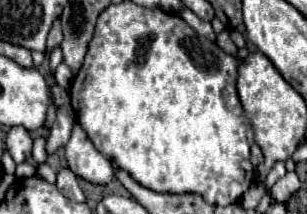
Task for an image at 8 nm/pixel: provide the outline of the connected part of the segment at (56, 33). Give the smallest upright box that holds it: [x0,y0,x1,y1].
[46,18,62,52]

